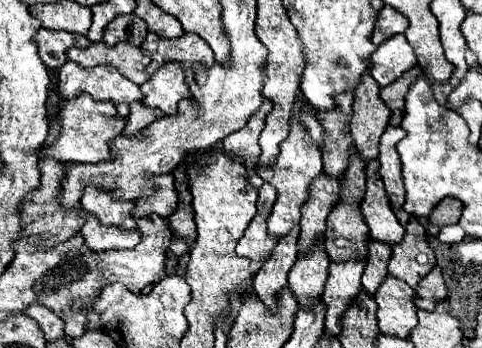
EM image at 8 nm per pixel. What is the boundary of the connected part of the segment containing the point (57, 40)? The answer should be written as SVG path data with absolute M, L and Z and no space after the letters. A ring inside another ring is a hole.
M41 29L35 35L35 43L39 47L39 57L49 69L59 69L67 61L67 49L69 47L87 47L89 39L83 35L73 35L67 31L51 31L51 29Z

